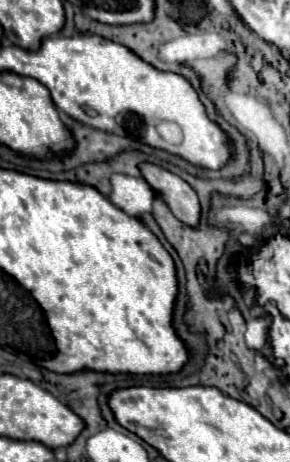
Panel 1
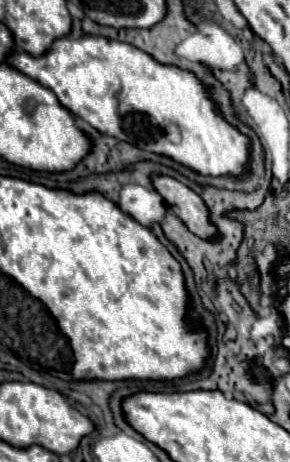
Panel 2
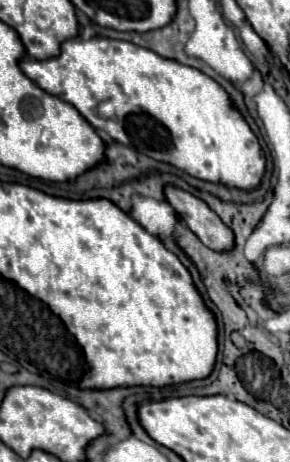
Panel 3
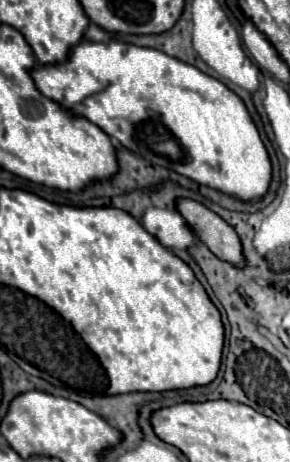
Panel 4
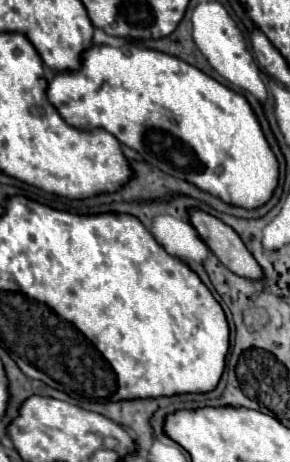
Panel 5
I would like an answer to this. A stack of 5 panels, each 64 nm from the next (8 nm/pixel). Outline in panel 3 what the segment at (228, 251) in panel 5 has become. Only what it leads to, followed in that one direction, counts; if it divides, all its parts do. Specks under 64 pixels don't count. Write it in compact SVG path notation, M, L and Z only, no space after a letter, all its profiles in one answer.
M164 186L164 196L170 202L170 206L176 210L176 214L182 218L182 222L212 250L230 250L234 246L234 234L230 228L226 228L220 218L208 208L204 200L198 196L174 186Z

